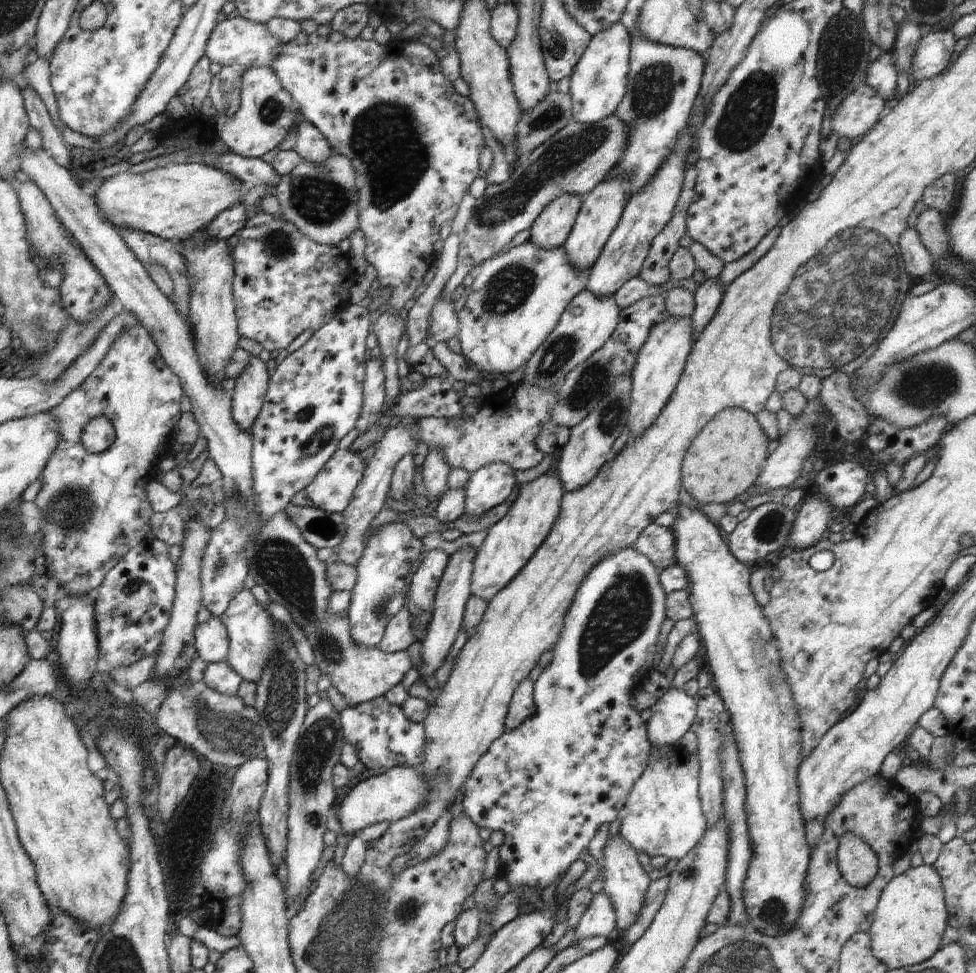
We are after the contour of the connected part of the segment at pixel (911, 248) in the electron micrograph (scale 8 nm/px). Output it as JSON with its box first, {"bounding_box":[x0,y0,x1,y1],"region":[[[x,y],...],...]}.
{"bounding_box":[900,228,936,281],"region":[[[906,228],[900,236],[900,253],[904,263],[904,271],[910,276],[923,281],[924,276],[936,272],[930,252],[924,248],[915,228]]]}

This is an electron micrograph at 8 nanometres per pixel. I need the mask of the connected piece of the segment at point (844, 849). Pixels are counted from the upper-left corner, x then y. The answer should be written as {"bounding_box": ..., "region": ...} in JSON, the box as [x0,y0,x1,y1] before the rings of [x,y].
{"bounding_box":[837,834,878,886],"region":[[[844,834],[840,838],[837,858],[842,877],[850,886],[867,886],[878,874],[878,862],[874,852],[866,842],[852,834]]]}

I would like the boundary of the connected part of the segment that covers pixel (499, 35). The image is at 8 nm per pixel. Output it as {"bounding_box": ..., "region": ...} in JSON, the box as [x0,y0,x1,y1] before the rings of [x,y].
{"bounding_box":[490,2,518,50],"region":[[[512,2],[498,4],[491,11],[490,33],[504,50],[510,48],[514,36],[517,36],[518,20],[518,12]]]}

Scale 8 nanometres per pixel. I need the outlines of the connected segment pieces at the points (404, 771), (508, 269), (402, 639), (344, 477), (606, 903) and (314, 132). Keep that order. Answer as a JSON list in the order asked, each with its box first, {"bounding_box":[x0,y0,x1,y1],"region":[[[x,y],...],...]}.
[{"bounding_box":[336,767,428,838],"region":[[[395,767],[384,774],[359,781],[343,798],[338,813],[336,812],[342,833],[347,838],[351,838],[373,824],[383,821],[392,823],[414,814],[414,810],[418,810],[418,806],[426,802],[428,796],[426,790],[428,790],[428,782],[422,776],[422,772],[418,772],[418,768]]]},{"bounding_box":[427,240,590,380],"region":[[[528,240],[496,258],[484,261],[476,273],[471,286],[472,292],[460,304],[444,300],[440,296],[430,312],[427,334],[435,341],[446,344],[449,340],[458,338],[462,356],[478,366],[478,370],[488,374],[503,374],[509,380],[514,380],[556,328],[566,306],[570,305],[574,296],[586,289],[589,277],[590,270],[580,272],[570,266],[563,245],[554,250],[540,250],[538,246],[534,246],[534,242]]]},{"bounding_box":[377,593,416,654],"region":[[[409,593],[406,594],[404,606],[400,608],[400,612],[386,626],[382,641],[377,646],[384,653],[395,654],[396,652],[403,652],[416,641],[411,630],[408,598],[410,598]]]},{"bounding_box":[304,449,367,514],"region":[[[348,449],[336,450],[312,483],[304,488],[306,496],[315,508],[341,514],[350,505],[367,461]]]},{"bounding_box":[574,890,616,942],"region":[[[604,890],[598,894],[594,893],[590,906],[586,908],[580,923],[576,926],[574,942],[594,936],[615,937],[615,919],[616,914],[614,914],[614,906],[612,906],[610,896]]]},{"bounding_box":[293,117,334,164],"region":[[[299,117],[293,130],[296,137],[293,150],[302,158],[302,161],[320,164],[334,153],[323,134],[308,120]]]}]

